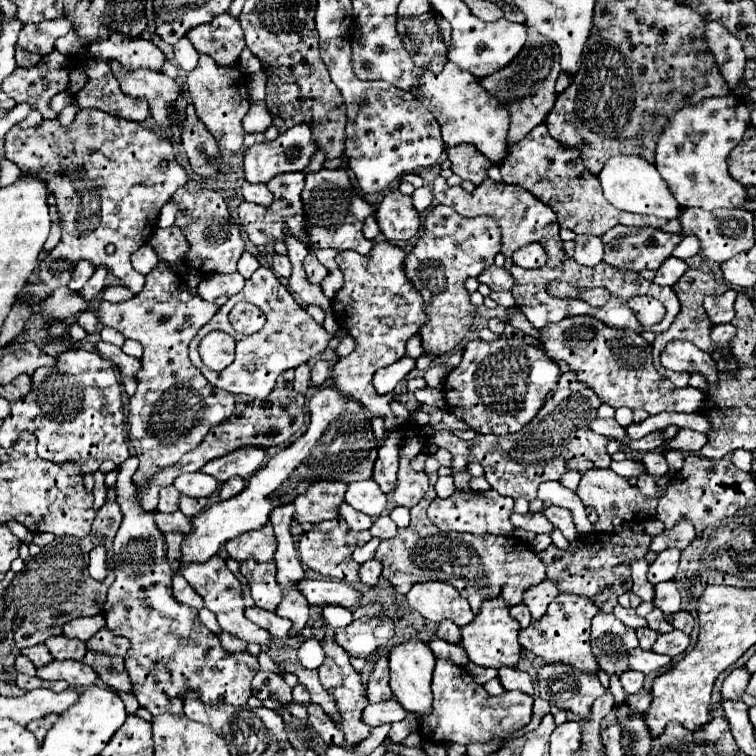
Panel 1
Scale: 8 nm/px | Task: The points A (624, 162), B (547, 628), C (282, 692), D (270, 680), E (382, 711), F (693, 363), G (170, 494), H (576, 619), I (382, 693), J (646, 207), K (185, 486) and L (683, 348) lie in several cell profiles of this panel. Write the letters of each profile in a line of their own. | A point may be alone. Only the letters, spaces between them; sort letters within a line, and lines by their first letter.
A J
B H
C D
E
F L
G
I
K

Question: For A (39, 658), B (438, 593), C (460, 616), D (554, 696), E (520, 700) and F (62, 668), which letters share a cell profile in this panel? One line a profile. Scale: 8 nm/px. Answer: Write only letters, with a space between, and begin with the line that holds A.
A
B C
D
E
F

